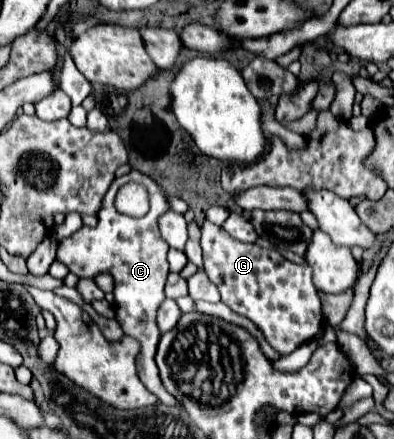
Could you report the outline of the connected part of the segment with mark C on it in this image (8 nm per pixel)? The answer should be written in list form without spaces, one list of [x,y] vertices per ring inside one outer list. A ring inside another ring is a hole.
[[[133,169],[131,173],[115,179],[109,187],[109,191],[103,197],[101,209],[99,209],[99,223],[95,227],[83,227],[75,231],[71,237],[63,239],[57,247],[57,261],[67,265],[71,273],[75,273],[79,279],[81,277],[95,277],[97,273],[109,273],[115,279],[115,319],[121,325],[123,333],[137,339],[141,345],[141,351],[137,355],[137,375],[141,383],[163,403],[163,405],[179,405],[165,389],[159,379],[159,371],[155,365],[155,351],[159,343],[159,327],[157,327],[157,309],[161,307],[165,299],[165,279],[169,275],[169,265],[167,265],[167,251],[169,245],[159,233],[159,223],[157,219],[169,211],[169,201],[167,193],[163,187],[153,181],[149,175],[139,173]],[[137,181],[147,187],[149,199],[151,199],[151,209],[145,217],[129,217],[117,213],[113,199],[115,193],[121,185]]]

